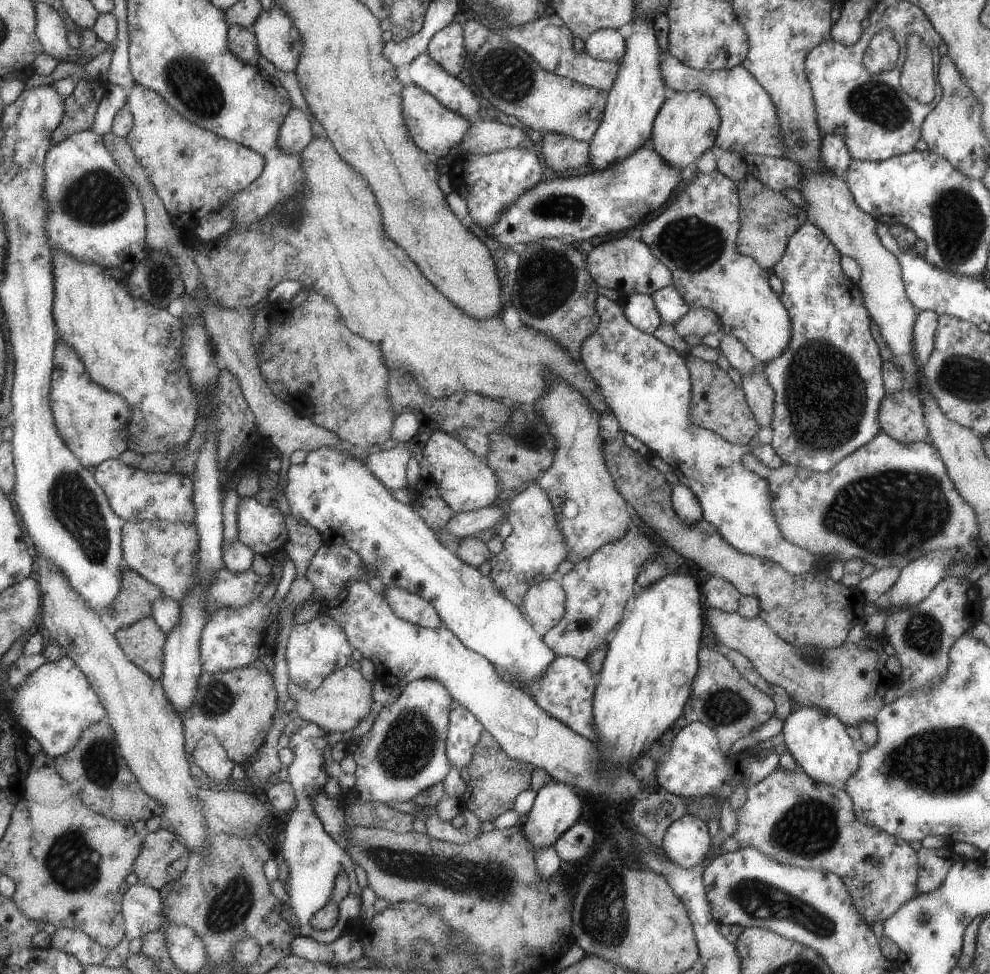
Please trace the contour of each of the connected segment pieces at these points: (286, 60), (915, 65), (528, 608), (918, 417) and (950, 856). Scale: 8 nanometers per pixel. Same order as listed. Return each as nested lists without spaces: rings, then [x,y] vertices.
[[[273,6],[261,12],[251,27],[260,56],[281,72],[295,72],[301,54],[301,36],[289,16]]]
[[[911,34],[907,36],[907,48],[905,60],[900,72],[900,85],[903,87],[904,93],[918,103],[929,103],[933,97],[933,86],[935,78],[933,78],[933,66],[930,49],[920,39],[921,36]]]
[[[545,578],[533,584],[521,600],[520,612],[528,624],[551,629],[564,616],[565,596],[560,584]]]
[[[908,389],[899,392],[885,392],[879,407],[880,431],[897,442],[923,440],[928,428],[923,420],[924,406],[921,400]]]
[[[920,848],[917,854],[917,893],[935,890],[944,882],[949,868],[961,857],[953,854],[949,848],[927,850]]]

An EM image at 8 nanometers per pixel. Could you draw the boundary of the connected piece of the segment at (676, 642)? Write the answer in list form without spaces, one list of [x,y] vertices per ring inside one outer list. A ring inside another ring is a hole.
[[[680,572],[665,574],[647,588],[641,588],[638,596],[632,596],[625,608],[625,616],[616,625],[616,632],[608,643],[601,672],[596,676],[593,698],[593,728],[597,730],[597,742],[593,744],[601,758],[613,766],[627,768],[629,760],[645,753],[649,744],[663,735],[684,711],[685,700],[692,693],[692,681],[699,667],[699,638],[703,630],[699,606],[699,592],[694,578]]]

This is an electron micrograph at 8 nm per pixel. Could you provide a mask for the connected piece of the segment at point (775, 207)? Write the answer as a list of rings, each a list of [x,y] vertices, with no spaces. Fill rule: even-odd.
[[[751,174],[743,176],[743,180],[737,182],[741,188],[741,236],[737,236],[737,248],[741,248],[741,255],[752,257],[761,268],[773,267],[784,256],[788,241],[807,221],[807,213],[803,208],[792,204],[784,194],[767,188],[763,182],[755,180]]]

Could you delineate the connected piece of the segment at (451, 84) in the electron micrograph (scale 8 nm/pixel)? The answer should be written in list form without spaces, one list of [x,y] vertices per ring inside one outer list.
[[[427,50],[417,54],[407,68],[409,79],[415,86],[431,94],[444,108],[461,114],[469,120],[477,119],[481,98],[451,74],[445,73],[428,56]]]

